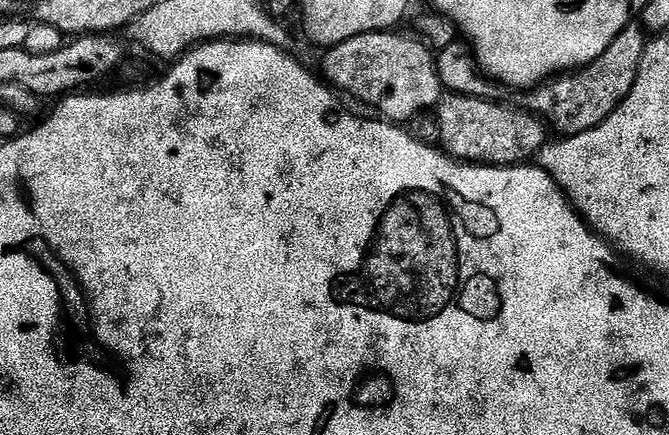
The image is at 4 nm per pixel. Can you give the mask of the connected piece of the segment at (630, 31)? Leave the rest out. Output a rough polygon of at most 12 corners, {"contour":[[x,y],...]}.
{"contour":[[633,22],[587,68],[517,90],[467,43],[435,53],[441,85],[594,130],[634,90],[649,37]]}

